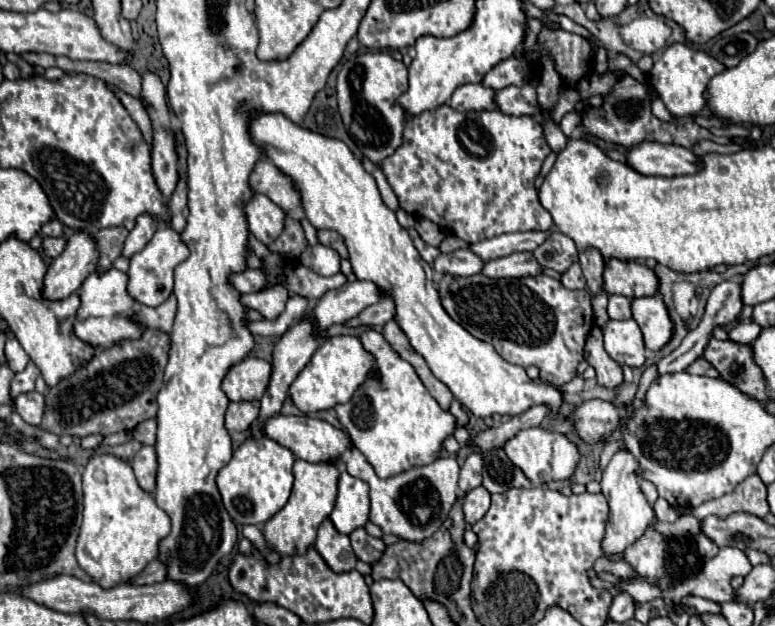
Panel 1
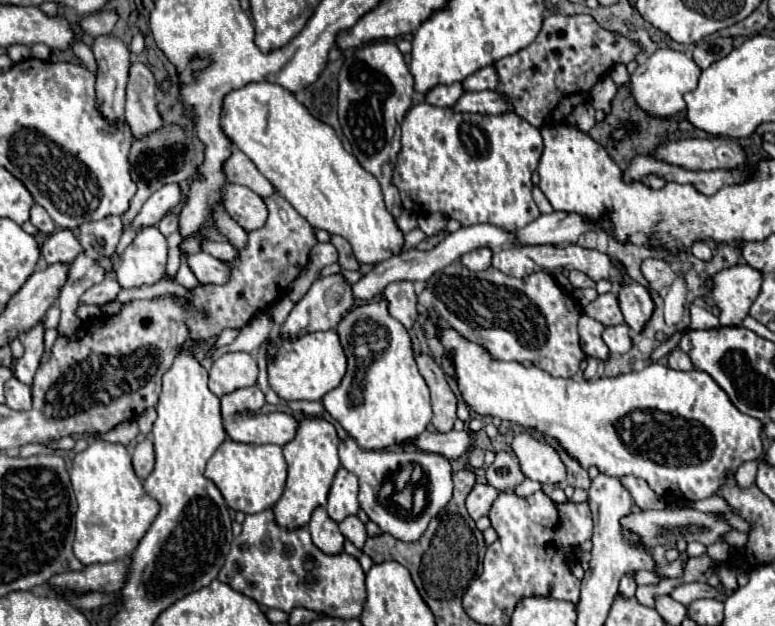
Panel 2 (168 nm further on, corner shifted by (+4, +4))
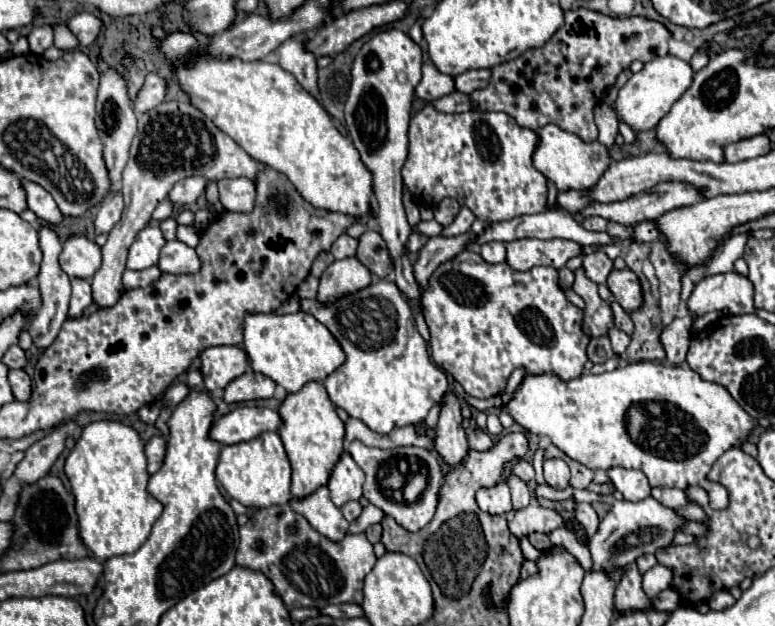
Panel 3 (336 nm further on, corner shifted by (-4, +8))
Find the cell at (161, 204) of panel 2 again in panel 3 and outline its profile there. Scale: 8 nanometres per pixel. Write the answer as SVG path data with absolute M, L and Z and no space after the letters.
M191 176L185 180L179 180L173 190L167 194L167 198L175 204L175 206L183 206L183 204L193 204L197 202L197 198L205 192L207 180L201 180L201 176Z

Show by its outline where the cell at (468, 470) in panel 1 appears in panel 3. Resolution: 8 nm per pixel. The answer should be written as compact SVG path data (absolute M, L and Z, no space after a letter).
M473 430L473 432L467 436L467 442L469 442L469 448L479 450L479 452L485 452L485 450L491 450L491 448L493 448L493 442L491 442L489 434L483 432L483 430Z

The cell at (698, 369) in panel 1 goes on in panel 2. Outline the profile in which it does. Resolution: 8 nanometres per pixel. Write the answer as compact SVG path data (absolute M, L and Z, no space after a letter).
M675 348L669 354L669 368L673 368L673 370L693 370L693 364L691 364L691 358L683 350Z

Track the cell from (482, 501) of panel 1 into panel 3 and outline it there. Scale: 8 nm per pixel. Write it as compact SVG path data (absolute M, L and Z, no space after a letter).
M501 480L491 488L481 488L477 492L477 504L487 514L507 514L513 508L509 486Z

